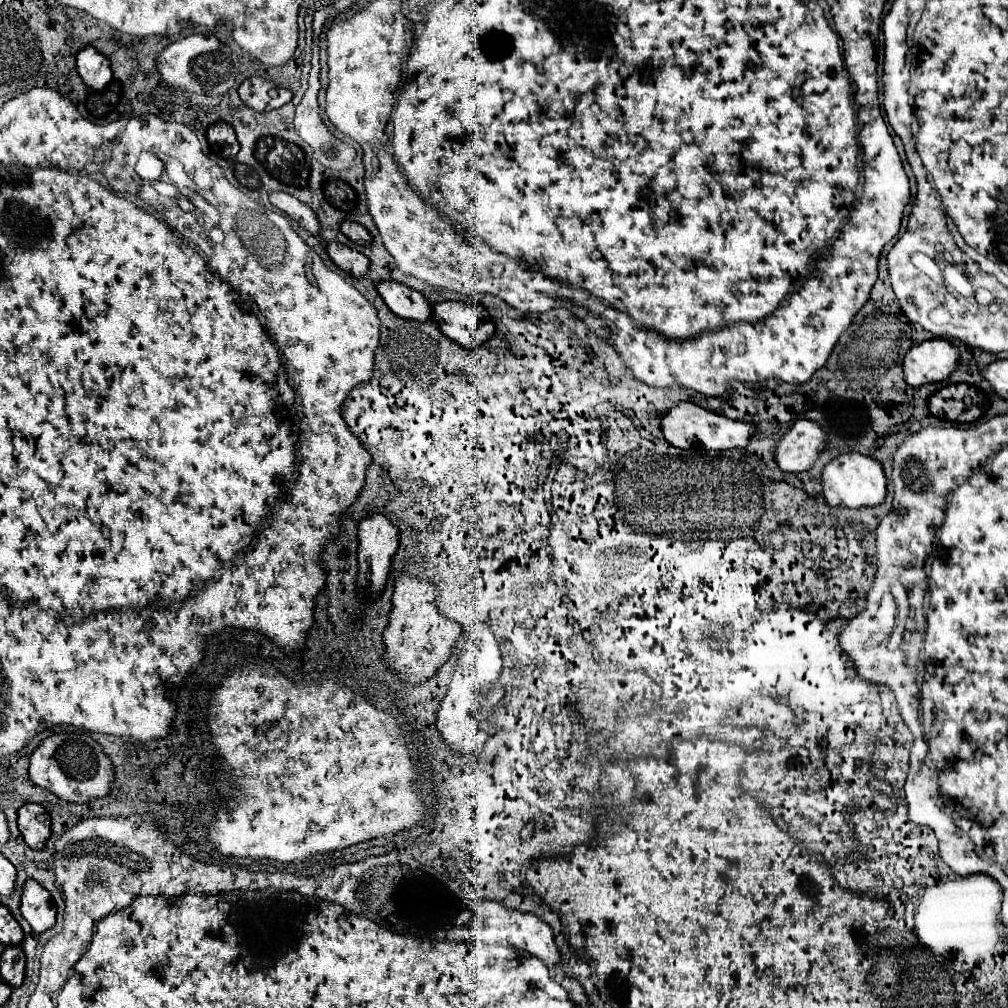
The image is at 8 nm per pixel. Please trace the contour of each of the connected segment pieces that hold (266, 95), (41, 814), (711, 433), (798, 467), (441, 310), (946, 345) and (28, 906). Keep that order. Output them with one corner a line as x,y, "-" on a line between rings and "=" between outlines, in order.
247,78
241,86
239,86
239,98
253,110
257,112
265,112
265,110
275,110
281,108
283,104
287,104
291,100
291,90
275,86
269,80
263,78
=
25,804
19,810
19,830
33,850
43,850
51,836
51,816
41,804
=
681,402
675,408
669,410
661,418
663,434
669,444
677,448
691,448
691,446
703,446
707,450
733,450
733,448
745,448
749,440
755,436
757,424
755,422
741,422
741,420
729,420
721,414
715,414
711,410
705,410
693,402
=
799,420
781,438
775,460
785,472
805,472
813,468
817,456
829,446
827,432
811,420
=
439,302
433,306
433,322
453,342
473,350
495,334
485,308
469,302
=
927,340
913,346
903,362
905,378
911,386
947,380
959,366
959,348
947,340
=
27,880
21,896
21,914
31,924
35,934
43,934
55,926
57,908
51,894
35,880

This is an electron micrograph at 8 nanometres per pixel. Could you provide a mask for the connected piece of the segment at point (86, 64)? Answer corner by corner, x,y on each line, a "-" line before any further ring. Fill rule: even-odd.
85,46
77,54
77,72
91,90
103,90
113,76
107,56
97,52
93,46

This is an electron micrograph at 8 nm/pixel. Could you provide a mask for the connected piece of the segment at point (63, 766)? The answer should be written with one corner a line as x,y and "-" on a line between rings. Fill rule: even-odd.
59,732
45,738
43,744
31,756
29,776
37,786
51,790
55,796
63,798
65,802
75,802
75,804
107,796
115,782
115,770
109,756
89,734
79,734
79,732

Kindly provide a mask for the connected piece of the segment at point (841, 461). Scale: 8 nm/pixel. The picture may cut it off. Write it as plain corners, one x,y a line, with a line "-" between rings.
859,452
841,454
823,468
823,496
829,506
847,506
847,508
873,508
885,502
887,480
883,464
871,456

